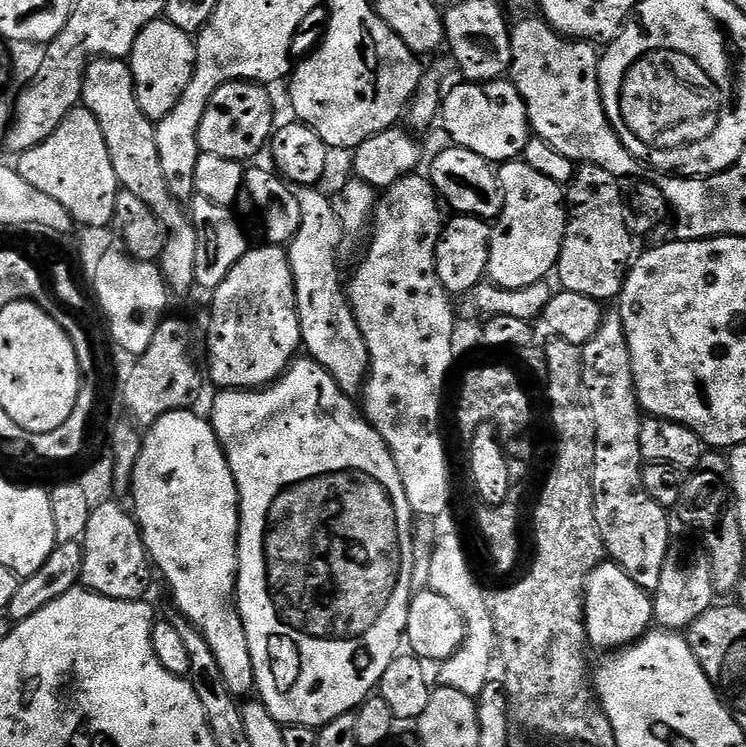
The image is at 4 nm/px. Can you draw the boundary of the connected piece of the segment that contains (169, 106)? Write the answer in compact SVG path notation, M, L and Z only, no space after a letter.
M163 18L150 22L150 26L138 34L138 42L134 42L130 57L134 86L138 90L138 106L142 106L142 114L154 122L166 118L166 114L178 106L182 90L190 86L195 65L196 46L189 33L178 30L178 26Z

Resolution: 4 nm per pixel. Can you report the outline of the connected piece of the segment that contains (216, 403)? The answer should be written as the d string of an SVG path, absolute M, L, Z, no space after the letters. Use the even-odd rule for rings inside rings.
M310 358L300 359L293 359L284 375L267 388L217 391L217 396L212 400L210 419L214 434L224 448L240 495L240 537L234 603L246 630L250 662L254 662L255 695L260 695L265 710L272 715L271 719L275 723L281 726L301 724L319 730L334 718L355 712L363 700L373 695L386 670L401 651L405 639L406 614L410 610L413 593L410 576L414 513L406 498L398 466L378 430L372 428L357 405L356 408L352 405L353 397L341 390L325 368Z

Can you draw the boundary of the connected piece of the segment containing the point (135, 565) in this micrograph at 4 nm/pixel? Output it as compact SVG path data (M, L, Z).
M97 503L90 514L90 522L86 522L86 534L82 541L84 549L84 557L82 558L82 570L80 571L80 584L87 588L90 592L97 592L106 598L114 598L115 600L143 600L146 593L144 591L148 588L148 568L150 572L150 561L148 559L148 552L144 548L144 535L140 533L140 526L136 522L136 517L131 511L128 512L120 504L99 504Z

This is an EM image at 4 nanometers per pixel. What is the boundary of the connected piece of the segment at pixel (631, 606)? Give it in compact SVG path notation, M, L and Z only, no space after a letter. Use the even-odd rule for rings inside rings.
M605 562L596 565L584 587L584 625L589 645L593 649L601 648L601 653L611 654L636 643L653 624L650 593L642 590L642 586L638 586L638 582L634 582L634 578L617 564Z

